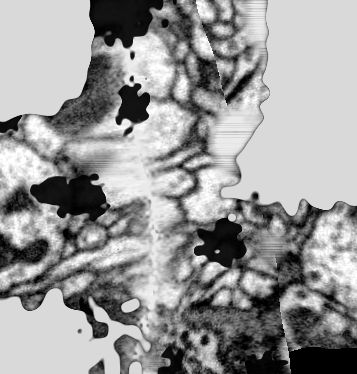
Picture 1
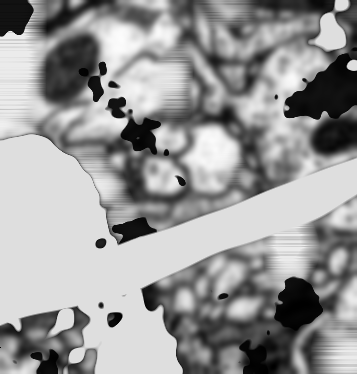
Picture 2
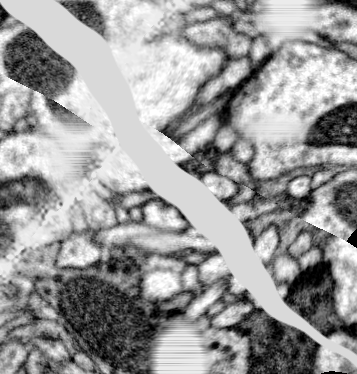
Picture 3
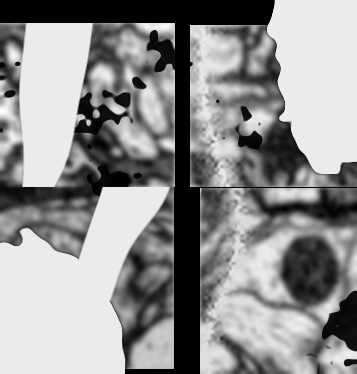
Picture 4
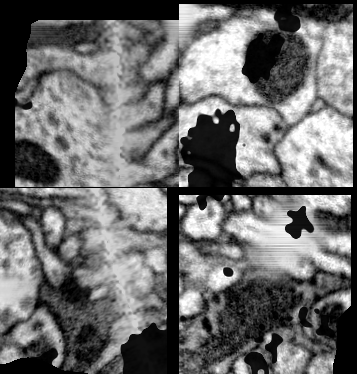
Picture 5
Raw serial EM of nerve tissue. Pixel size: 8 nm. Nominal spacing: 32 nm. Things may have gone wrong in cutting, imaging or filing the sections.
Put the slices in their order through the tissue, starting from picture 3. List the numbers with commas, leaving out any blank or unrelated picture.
3, 1, 5, 2, 4

